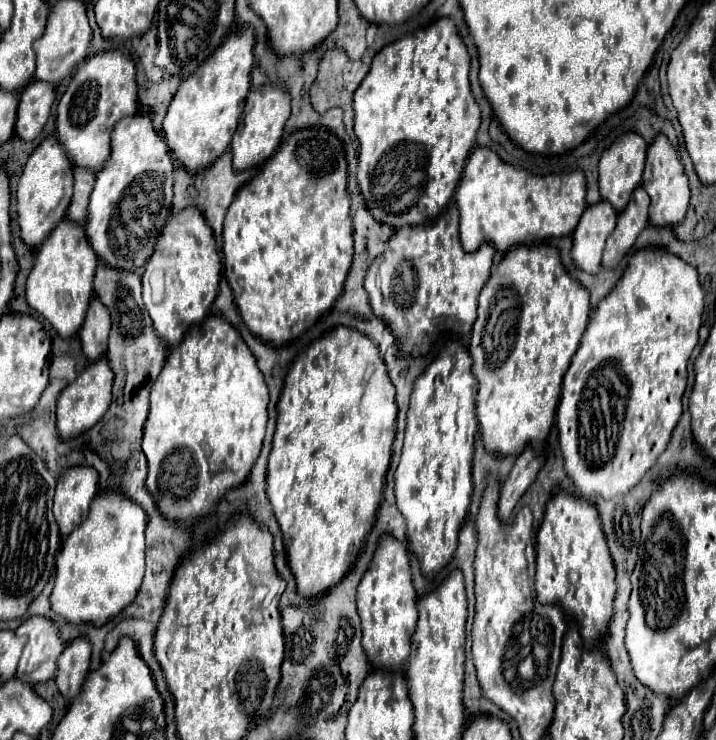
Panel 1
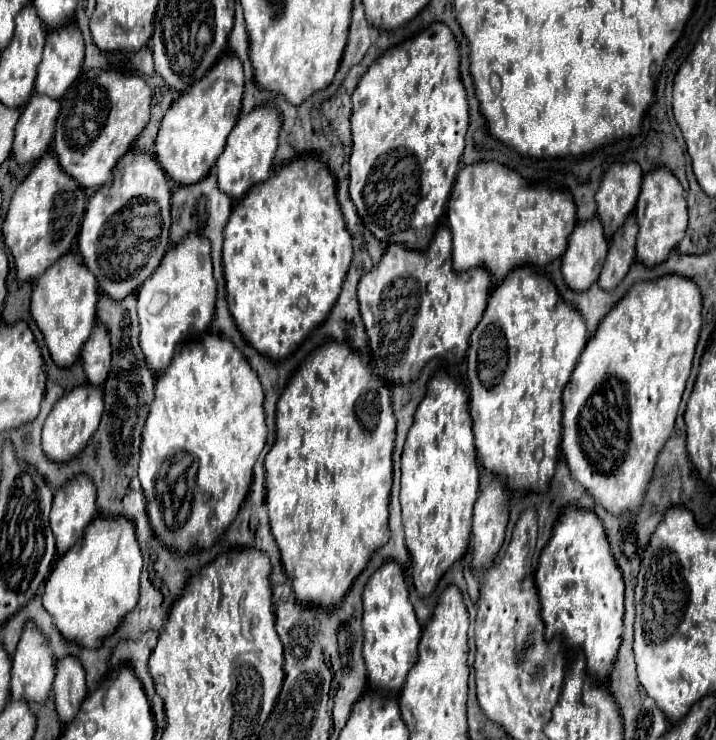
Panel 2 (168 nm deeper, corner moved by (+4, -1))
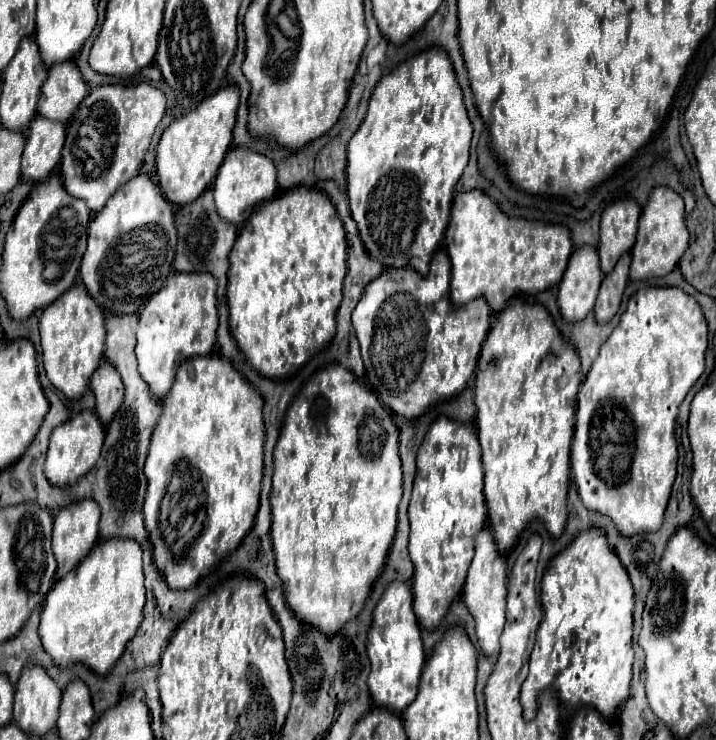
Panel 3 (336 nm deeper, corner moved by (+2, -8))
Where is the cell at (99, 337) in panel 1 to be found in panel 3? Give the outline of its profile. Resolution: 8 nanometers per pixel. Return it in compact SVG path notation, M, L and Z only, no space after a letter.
M106 359L100 363L100 367L90 377L90 389L96 395L96 413L102 419L102 423L108 425L114 413L122 405L124 385L114 365L110 365Z

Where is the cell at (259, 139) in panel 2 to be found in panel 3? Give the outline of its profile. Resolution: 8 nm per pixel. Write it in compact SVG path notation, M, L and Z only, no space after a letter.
M230 149L226 153L226 159L216 175L214 181L214 199L218 215L234 225L242 225L248 215L252 213L254 205L266 199L272 199L278 193L276 183L276 165L270 157L262 153L254 153L250 149Z

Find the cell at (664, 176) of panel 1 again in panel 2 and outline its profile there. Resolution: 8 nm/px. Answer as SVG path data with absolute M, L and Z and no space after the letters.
M666 168L652 170L642 180L642 192L636 204L636 222L638 222L638 236L636 236L636 262L652 268L662 264L668 254L678 246L678 242L686 234L688 214L686 214L686 198L678 178L668 172Z

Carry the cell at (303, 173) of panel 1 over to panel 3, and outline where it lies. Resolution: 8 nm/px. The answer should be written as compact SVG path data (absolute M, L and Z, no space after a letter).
M298 185L294 189L280 191L274 199L266 201L266 205L258 205L254 213L250 213L250 221L240 227L238 231L238 241L234 243L234 249L230 251L230 277L228 277L228 287L226 287L226 301L230 309L230 333L240 347L240 351L246 355L250 365L268 379L284 379L292 375L300 365L304 365L312 355L322 351L334 337L336 333L336 311L342 301L342 283L346 277L346 237L344 237L344 225L330 201L330 197L318 189Z

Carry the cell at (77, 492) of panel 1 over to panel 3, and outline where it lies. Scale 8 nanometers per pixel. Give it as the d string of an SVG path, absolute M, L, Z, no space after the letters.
M76 501L54 515L52 551L58 563L56 577L70 573L98 541L100 509L94 501Z

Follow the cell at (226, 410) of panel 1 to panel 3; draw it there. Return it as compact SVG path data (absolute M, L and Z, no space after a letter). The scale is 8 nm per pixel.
M210 355L210 357L190 357L190 361L182 361L178 367L178 377L174 379L174 385L170 393L166 395L166 401L162 401L162 413L158 419L158 425L152 433L150 439L150 449L148 457L144 463L144 473L148 479L148 491L146 491L146 501L144 501L144 523L150 533L150 541L154 547L154 565L158 571L166 577L168 585L172 589L190 589L214 563L218 563L222 557L226 557L232 549L240 545L244 535L250 531L256 511L258 511L258 499L260 499L260 489L262 489L262 447L266 441L266 429L264 429L264 397L254 385L250 385L232 365L220 355Z

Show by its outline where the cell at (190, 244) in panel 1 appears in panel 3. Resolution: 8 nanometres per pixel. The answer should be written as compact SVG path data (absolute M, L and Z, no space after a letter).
M172 273L166 285L142 307L138 315L136 359L142 379L158 399L168 395L182 359L212 351L218 329L216 287L216 279L208 273Z

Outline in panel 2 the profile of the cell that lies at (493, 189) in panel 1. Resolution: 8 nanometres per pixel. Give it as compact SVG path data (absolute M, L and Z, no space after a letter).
M474 162L460 168L448 202L448 222L452 232L452 268L456 272L466 272L482 266L496 282L502 282L516 266L546 266L564 254L568 244L566 238L576 226L576 206L568 192L528 186L522 176L498 162Z

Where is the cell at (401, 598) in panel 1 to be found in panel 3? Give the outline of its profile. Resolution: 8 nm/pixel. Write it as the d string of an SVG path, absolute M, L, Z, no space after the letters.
M392 581L384 595L380 597L374 619L368 631L368 659L370 659L370 675L368 675L368 689L378 707L384 707L396 715L400 715L410 701L414 701L418 693L420 671L426 661L420 625L412 609L414 597L410 585L406 581Z

